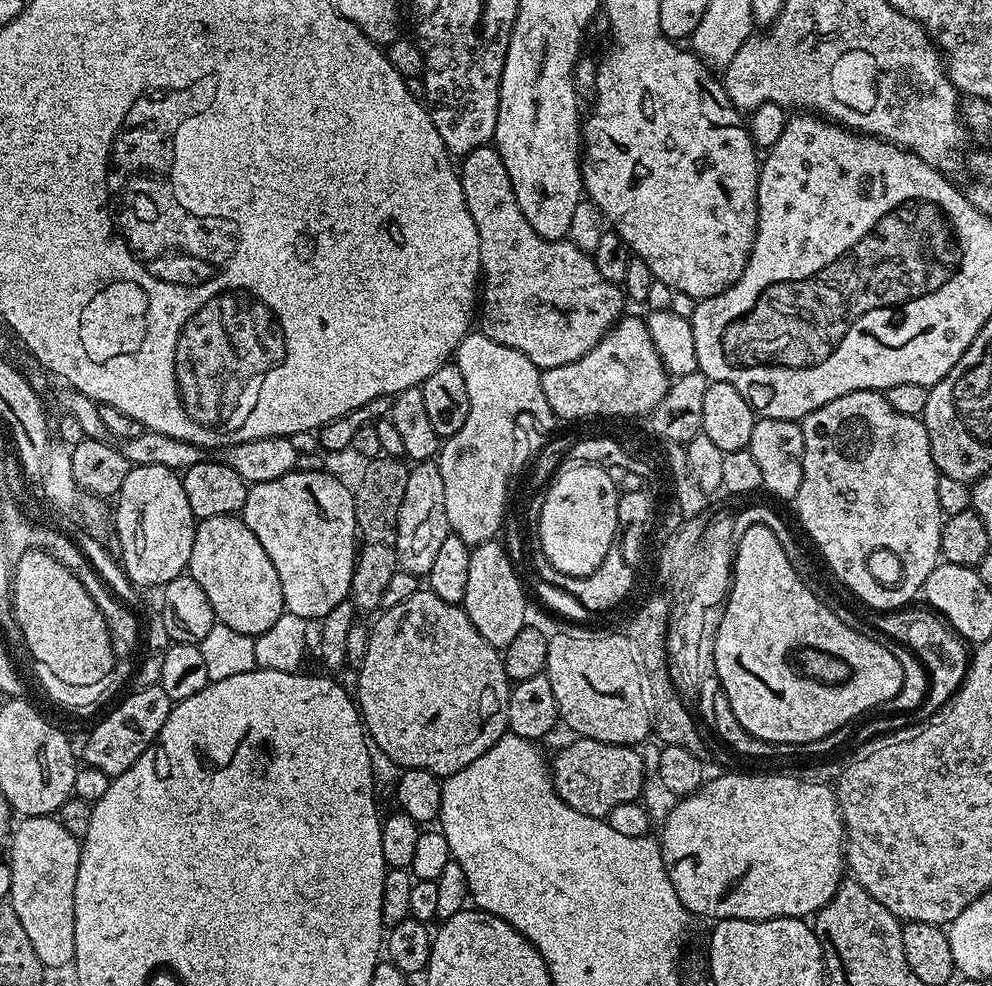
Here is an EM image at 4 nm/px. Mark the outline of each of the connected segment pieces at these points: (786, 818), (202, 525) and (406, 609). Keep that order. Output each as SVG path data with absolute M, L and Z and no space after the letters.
M728 772L725 776L716 776L707 781L704 787L696 792L691 792L686 797L677 799L676 804L668 812L668 817L664 820L664 829L658 835L658 843L660 845L660 853L662 854L662 862L666 866L666 874L670 878L670 882L674 886L674 890L678 894L678 898L688 909L693 917L709 916L709 921L715 922L717 920L777 920L778 918L786 918L787 916L793 918L812 918L820 911L822 906L826 906L826 902L830 902L830 898L834 898L834 894L839 890L842 881L846 876L846 861L844 858L844 823L840 817L840 808L836 805L836 793L831 787L828 788L824 784L819 784L816 780L799 780L796 776L747 776L744 772Z
M239 515L215 516L197 523L187 575L192 576L194 582L202 586L206 598L210 598L217 621L230 626L230 630L238 630L238 634L260 636L286 611L278 570L274 570L274 562L266 558L266 550L262 550L262 542L254 538L254 530L250 530Z
M417 590L410 598L406 598L406 602L398 602L398 606L383 609L376 618L376 625L374 623L371 625L368 634L366 658L358 666L360 677L356 680L356 692L354 688L354 699L360 709L360 718L364 721L364 727L371 743L375 747L377 744L394 763L400 764L401 769L430 770L441 778L452 776L455 772L460 772L466 766L470 766L470 762L474 762L474 758L482 758L482 754L486 754L486 750L490 750L490 746L494 746L494 742L498 742L498 738L502 738L508 731L506 706L508 705L510 681L498 649L490 642L486 642L486 638L482 638L482 634L478 634L474 622L470 622L470 618L464 613L461 605L442 602L442 598L438 598L438 594L427 590Z

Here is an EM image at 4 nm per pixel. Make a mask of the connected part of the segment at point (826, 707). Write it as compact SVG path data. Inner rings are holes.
M755 524L746 533L738 536L734 549L732 583L723 609L724 616L717 627L717 641L711 644L714 648L714 676L715 679L716 676L720 679L719 691L724 692L726 698L730 698L730 710L734 710L734 718L738 718L738 722L742 722L742 726L754 738L774 744L814 742L816 739L826 738L832 732L843 729L855 716L860 716L863 712L878 707L879 704L891 705L893 698L902 690L902 682L904 681L902 666L898 666L898 658L894 658L891 647L868 638L864 632L846 626L837 614L823 605L795 573L794 566L790 564L790 559L786 556L781 542L778 542L778 538L774 536L773 530L768 530L766 526Z

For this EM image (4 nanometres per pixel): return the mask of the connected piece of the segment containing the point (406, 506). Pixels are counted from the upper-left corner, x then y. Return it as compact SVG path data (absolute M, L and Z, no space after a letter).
M413 463L408 470L406 494L402 494L402 506L398 506L396 562L399 571L409 572L418 578L427 577L430 566L434 563L434 557L449 534L446 518L446 486L442 486L439 463Z

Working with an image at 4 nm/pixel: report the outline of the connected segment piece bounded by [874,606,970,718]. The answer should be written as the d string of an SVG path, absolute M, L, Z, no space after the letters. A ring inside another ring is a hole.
M905 606L885 611L877 615L880 617L875 618L874 624L884 631L892 642L909 648L928 672L928 695L924 697L924 702L918 709L919 715L927 718L934 715L960 689L960 684L968 673L970 652L965 641L961 640L935 611L924 606L916 607Z

